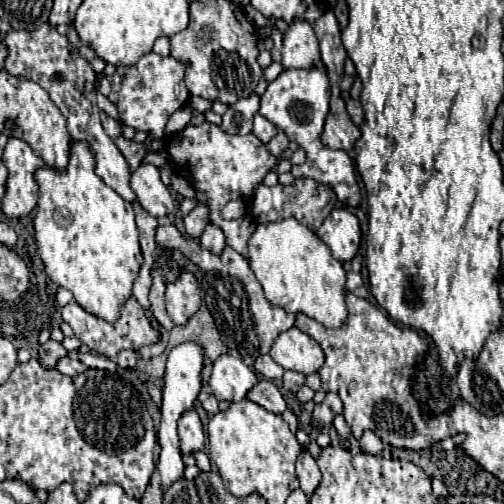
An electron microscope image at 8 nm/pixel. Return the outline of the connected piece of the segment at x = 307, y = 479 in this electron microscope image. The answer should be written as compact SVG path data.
M302 450L300 456L298 456L298 460L296 460L296 476L298 476L298 480L300 480L300 488L302 488L308 496L310 496L310 494L316 490L316 486L320 484L320 478L322 478L320 468L318 468L316 460L312 458L312 454L310 454L308 450Z

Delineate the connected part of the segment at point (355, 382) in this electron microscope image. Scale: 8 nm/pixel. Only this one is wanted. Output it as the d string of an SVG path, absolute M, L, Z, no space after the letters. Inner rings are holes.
M352 292L346 294L346 306L348 318L340 328L326 328L304 314L296 314L296 328L322 346L326 354L326 362L318 370L322 390L336 392L342 398L344 418L354 438L360 440L364 430L372 430L384 444L422 450L460 432L460 412L456 408L440 416L424 416L412 398L410 376L420 356L428 350L424 338L414 329L400 328L380 308Z

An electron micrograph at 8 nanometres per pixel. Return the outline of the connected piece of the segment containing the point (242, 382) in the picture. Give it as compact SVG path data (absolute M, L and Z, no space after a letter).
M220 356L212 366L210 390L218 400L238 402L246 398L248 390L258 382L258 376L252 368L248 368L240 358Z

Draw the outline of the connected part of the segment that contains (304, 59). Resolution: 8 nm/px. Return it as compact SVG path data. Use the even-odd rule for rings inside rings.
M296 20L284 32L282 46L282 66L284 68L308 68L322 66L316 34L306 20Z

